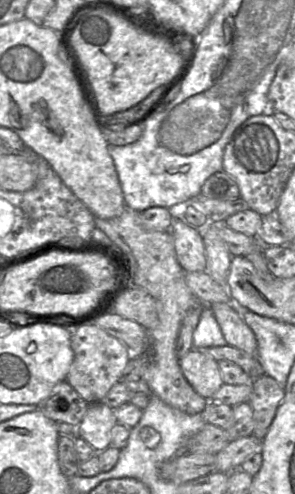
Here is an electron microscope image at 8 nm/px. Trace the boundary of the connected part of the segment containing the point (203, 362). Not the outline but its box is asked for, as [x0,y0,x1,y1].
[179,348,223,401]

